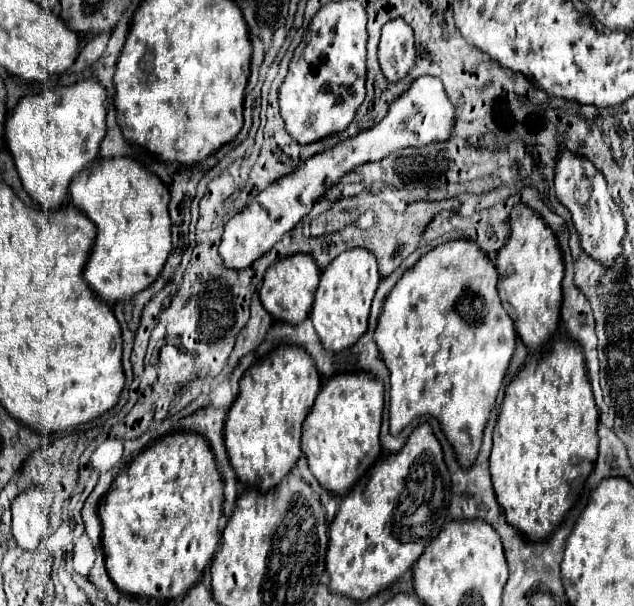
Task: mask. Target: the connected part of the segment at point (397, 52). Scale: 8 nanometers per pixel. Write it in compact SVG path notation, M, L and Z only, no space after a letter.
M402 18L386 22L378 44L378 62L384 76L390 82L402 80L414 66L414 56L416 48L412 28Z

